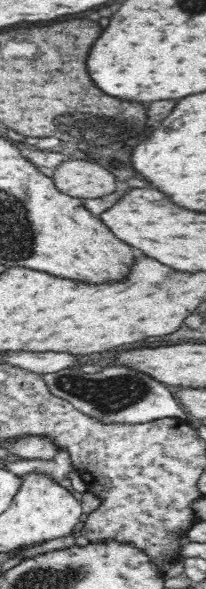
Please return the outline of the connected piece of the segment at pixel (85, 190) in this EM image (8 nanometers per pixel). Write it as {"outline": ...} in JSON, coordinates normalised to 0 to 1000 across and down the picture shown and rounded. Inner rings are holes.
{"outline":[[[320,270],[286,278],[252,302],[296,328],[388,340],[510,334],[578,314],[558,297],[519,285],[393,270]]]}

